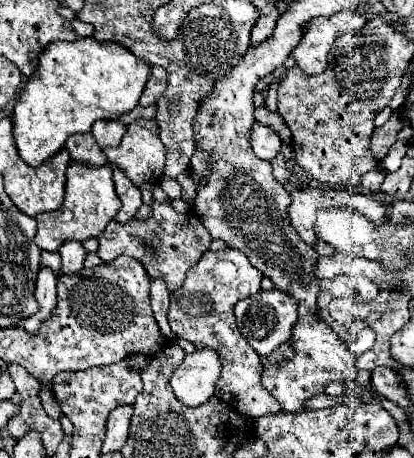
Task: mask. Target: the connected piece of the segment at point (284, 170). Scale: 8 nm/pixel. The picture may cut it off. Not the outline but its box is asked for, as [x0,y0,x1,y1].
[270,144,292,182]

